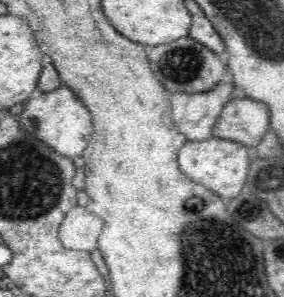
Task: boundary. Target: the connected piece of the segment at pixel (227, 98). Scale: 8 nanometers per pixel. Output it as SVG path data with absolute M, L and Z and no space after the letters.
M220 81L210 91L171 94L173 125L187 141L211 139L218 117L233 99L234 87L233 82Z

